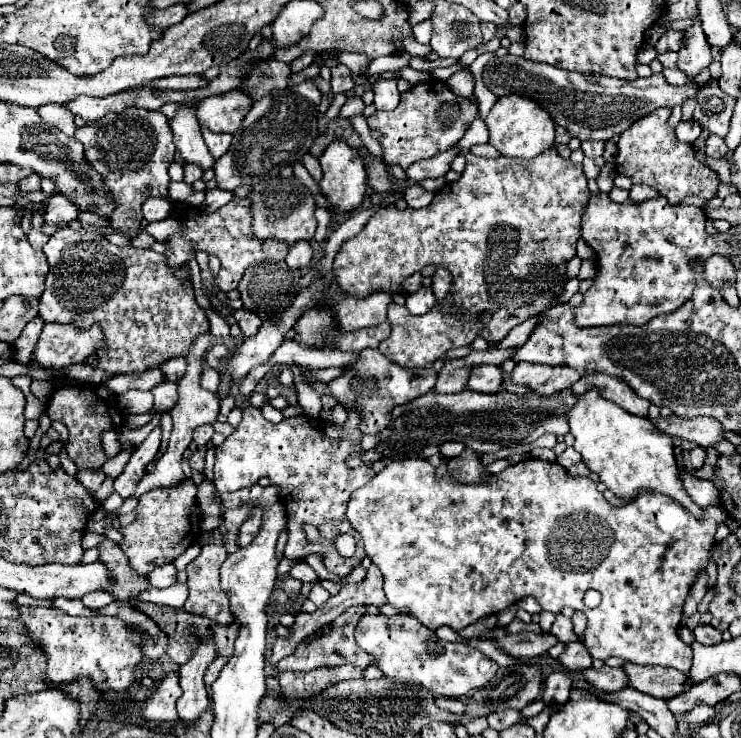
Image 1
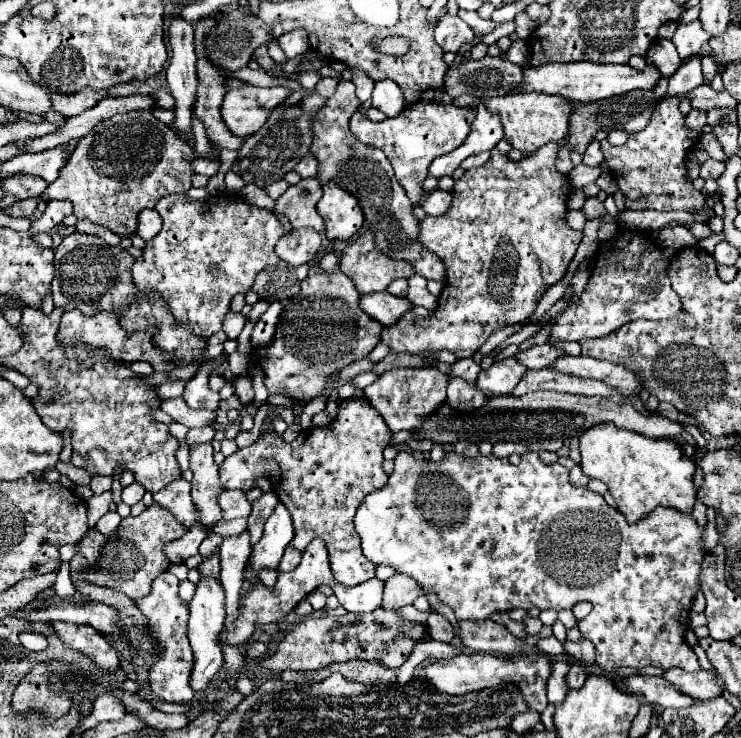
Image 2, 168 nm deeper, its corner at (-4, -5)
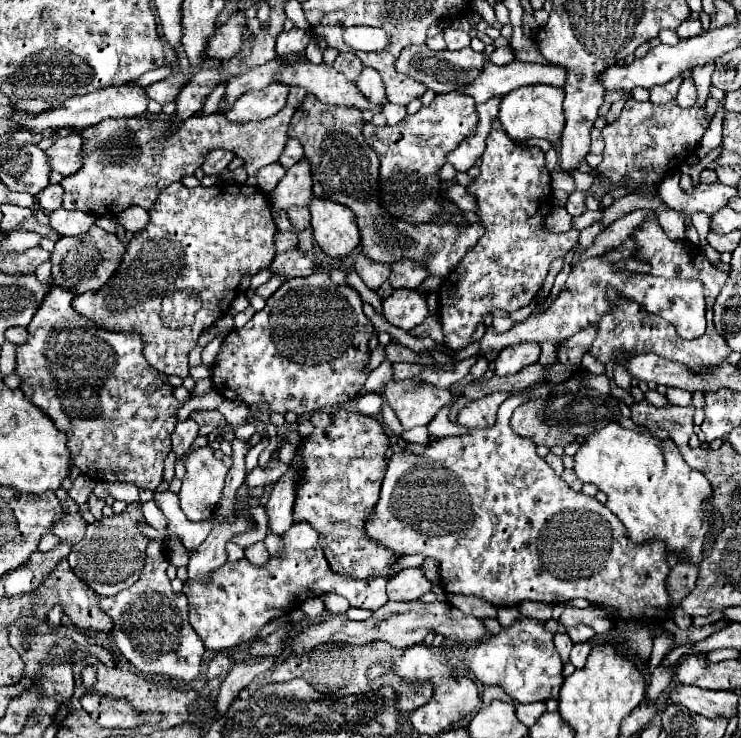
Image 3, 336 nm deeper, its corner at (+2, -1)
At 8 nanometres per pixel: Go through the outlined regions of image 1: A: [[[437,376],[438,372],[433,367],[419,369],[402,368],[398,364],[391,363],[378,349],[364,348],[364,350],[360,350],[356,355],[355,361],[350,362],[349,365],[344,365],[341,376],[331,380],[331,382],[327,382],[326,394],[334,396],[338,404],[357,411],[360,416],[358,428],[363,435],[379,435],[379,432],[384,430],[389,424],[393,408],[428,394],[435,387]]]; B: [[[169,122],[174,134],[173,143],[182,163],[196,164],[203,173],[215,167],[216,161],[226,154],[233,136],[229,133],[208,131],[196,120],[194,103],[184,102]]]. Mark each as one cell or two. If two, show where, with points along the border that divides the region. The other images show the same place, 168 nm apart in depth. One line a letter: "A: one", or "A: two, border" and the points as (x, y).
A: one
B: two, border (201, 127), (200, 132), (204, 144), (216, 160)

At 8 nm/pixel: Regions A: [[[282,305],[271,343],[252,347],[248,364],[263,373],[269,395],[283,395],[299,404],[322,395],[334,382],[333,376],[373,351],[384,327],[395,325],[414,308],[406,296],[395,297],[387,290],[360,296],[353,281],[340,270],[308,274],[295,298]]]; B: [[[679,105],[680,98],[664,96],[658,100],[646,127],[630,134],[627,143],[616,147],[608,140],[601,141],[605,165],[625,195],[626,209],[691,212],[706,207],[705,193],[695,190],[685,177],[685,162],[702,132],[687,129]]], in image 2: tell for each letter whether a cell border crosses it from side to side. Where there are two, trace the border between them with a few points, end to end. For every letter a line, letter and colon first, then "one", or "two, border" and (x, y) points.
A: two, border (360, 296), (359, 307), (384, 326)
B: one

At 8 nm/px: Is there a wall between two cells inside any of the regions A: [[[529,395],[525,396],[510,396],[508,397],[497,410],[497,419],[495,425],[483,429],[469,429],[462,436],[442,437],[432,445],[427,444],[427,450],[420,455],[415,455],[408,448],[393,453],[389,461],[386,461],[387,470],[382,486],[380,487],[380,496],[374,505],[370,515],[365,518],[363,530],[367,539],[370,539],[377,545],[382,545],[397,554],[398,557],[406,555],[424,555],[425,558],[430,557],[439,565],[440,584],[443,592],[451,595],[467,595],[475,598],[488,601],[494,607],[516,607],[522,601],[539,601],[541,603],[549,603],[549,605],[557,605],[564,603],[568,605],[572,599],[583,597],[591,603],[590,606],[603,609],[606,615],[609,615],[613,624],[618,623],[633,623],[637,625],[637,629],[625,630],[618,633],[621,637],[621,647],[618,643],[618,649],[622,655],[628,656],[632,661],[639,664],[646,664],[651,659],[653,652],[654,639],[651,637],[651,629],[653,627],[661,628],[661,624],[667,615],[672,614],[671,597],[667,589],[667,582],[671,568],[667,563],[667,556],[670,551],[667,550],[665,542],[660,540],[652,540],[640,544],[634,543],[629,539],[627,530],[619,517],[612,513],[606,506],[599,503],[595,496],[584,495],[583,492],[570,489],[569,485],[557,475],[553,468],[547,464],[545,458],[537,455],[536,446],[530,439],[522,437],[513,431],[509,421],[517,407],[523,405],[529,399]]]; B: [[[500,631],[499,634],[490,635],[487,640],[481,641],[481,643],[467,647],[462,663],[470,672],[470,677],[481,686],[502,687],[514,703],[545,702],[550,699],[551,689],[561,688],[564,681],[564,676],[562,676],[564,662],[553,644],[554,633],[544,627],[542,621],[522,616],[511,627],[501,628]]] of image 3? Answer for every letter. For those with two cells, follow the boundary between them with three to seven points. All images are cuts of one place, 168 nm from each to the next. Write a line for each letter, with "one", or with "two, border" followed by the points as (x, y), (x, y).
A: one
B: one

